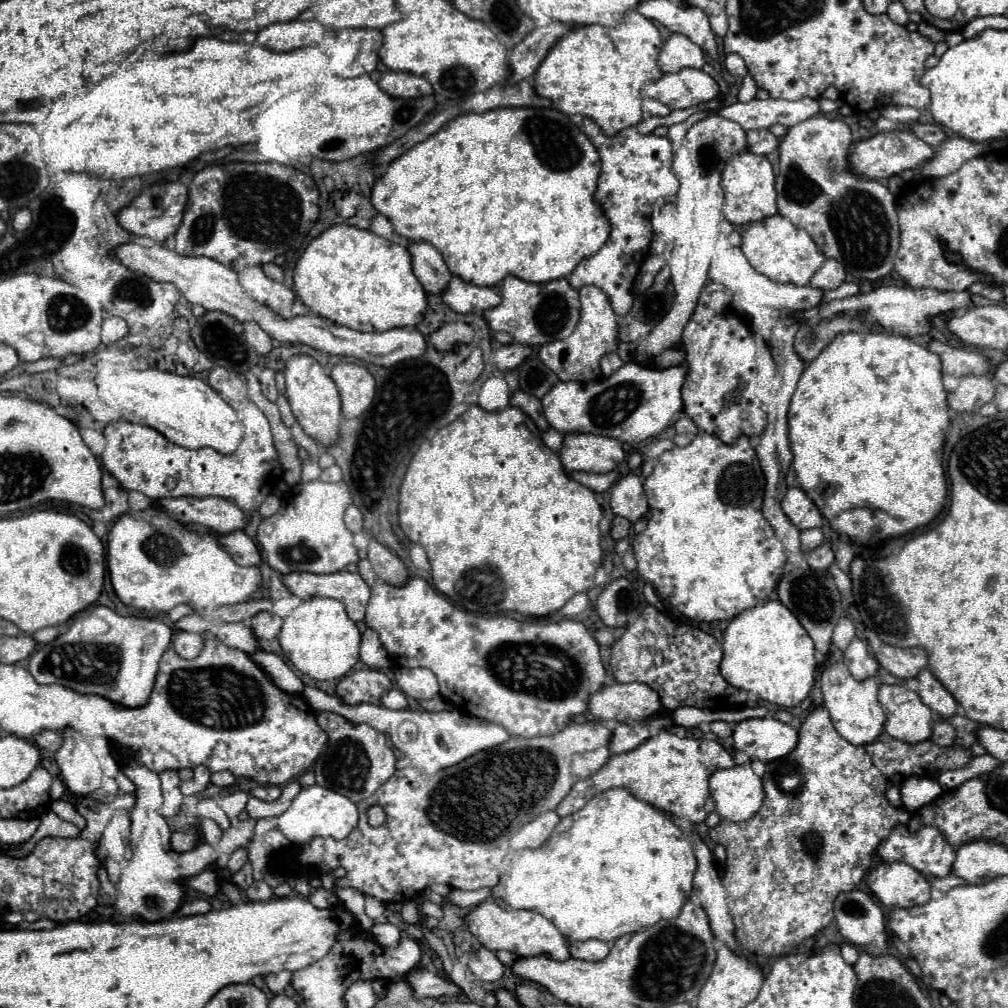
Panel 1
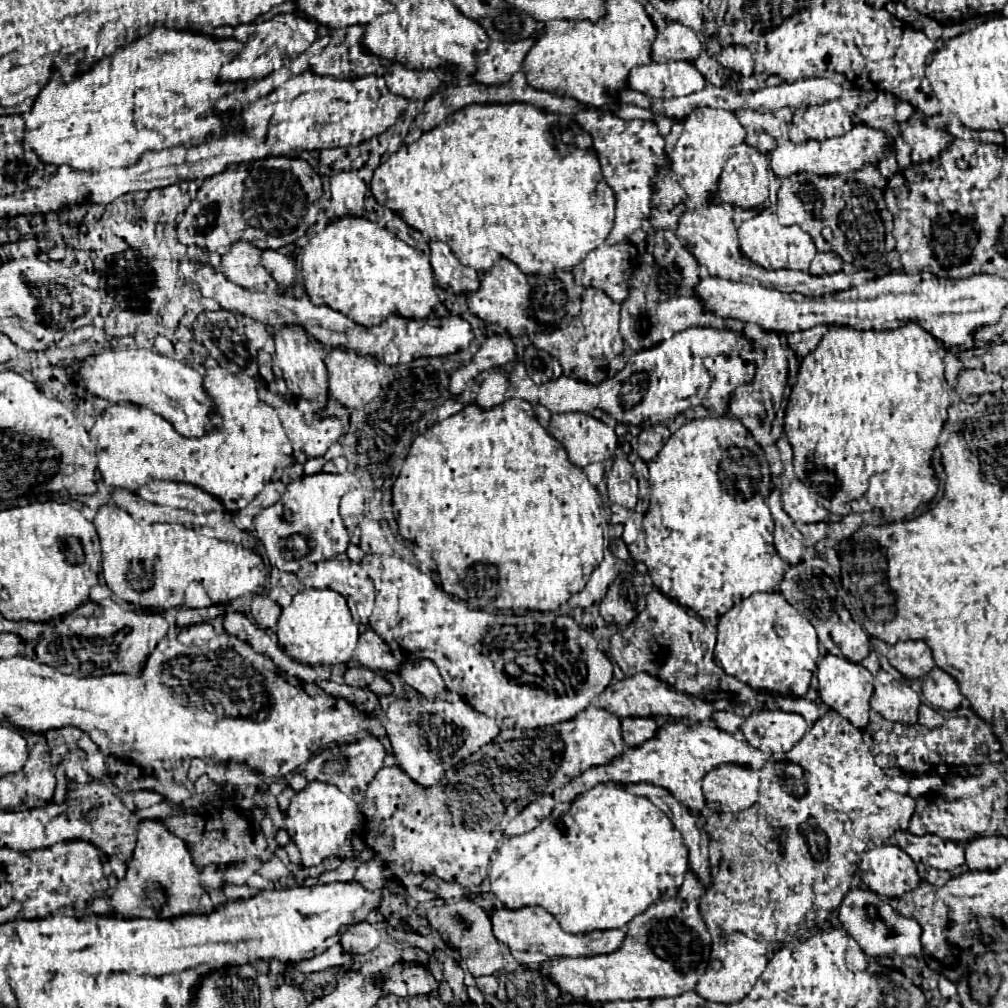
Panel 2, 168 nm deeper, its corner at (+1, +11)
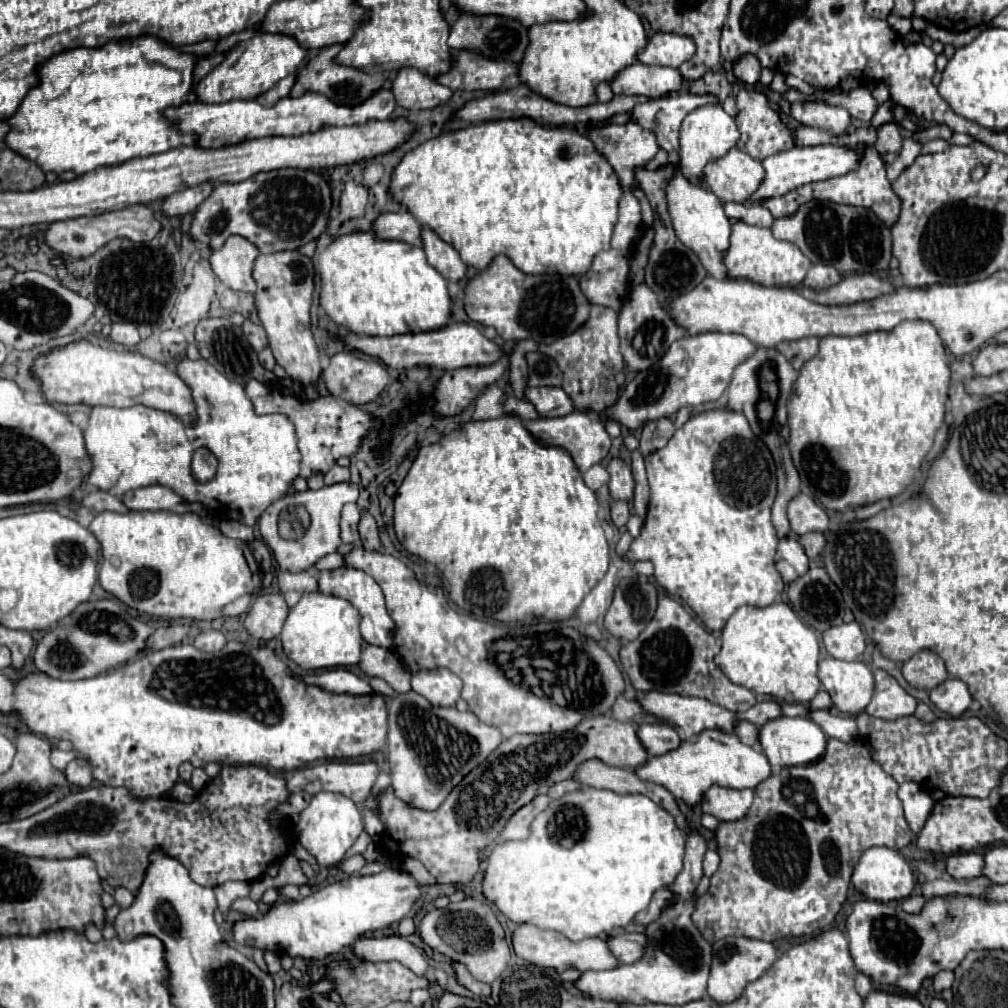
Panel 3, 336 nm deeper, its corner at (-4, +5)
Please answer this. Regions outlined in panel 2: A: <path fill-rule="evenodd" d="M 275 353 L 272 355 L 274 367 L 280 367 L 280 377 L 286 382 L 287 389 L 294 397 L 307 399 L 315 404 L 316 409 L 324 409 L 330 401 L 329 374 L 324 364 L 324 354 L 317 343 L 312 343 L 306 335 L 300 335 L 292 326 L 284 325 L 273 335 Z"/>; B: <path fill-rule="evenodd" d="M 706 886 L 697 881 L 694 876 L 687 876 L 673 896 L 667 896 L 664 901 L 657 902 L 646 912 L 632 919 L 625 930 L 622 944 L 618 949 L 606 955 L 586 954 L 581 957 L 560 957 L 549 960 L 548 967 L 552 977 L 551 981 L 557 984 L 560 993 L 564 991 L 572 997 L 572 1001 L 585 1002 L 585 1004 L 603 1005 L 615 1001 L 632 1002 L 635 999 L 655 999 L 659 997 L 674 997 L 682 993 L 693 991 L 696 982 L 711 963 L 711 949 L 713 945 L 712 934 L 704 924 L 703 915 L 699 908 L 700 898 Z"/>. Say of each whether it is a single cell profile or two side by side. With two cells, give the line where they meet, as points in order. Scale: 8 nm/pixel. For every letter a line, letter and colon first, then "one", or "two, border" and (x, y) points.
A: one
B: one

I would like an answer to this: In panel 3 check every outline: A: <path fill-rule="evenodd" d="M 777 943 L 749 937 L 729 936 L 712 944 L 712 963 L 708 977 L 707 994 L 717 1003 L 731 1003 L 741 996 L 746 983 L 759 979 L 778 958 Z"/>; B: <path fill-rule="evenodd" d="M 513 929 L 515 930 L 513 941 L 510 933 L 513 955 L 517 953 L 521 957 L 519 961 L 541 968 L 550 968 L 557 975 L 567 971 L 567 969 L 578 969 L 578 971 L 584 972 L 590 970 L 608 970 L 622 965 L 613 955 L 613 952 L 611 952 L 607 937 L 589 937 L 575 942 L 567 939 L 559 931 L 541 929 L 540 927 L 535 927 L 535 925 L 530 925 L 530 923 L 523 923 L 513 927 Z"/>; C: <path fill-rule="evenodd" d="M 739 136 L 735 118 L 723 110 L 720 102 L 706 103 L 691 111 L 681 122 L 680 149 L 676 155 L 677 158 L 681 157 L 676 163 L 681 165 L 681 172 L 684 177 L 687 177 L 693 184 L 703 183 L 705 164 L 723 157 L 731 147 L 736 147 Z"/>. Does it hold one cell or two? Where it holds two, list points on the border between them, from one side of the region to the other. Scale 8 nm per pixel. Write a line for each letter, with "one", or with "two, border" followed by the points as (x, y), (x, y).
A: one
B: one
C: one

